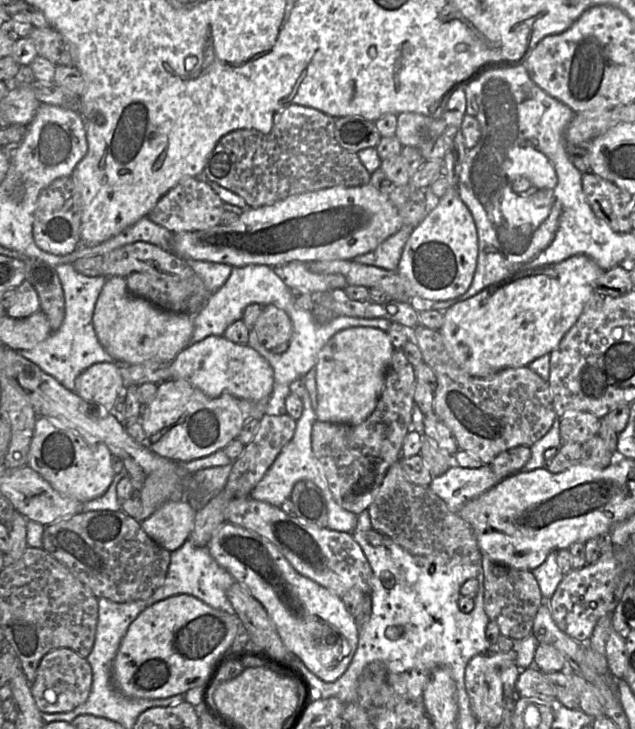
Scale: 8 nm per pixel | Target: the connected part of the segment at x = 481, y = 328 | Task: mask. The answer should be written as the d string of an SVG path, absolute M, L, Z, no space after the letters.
M577 254L559 263L527 270L490 285L443 313L444 322L439 332L444 345L451 358L474 377L486 377L505 368L528 366L558 346L580 317L591 295L596 292L596 283L603 272L590 257Z

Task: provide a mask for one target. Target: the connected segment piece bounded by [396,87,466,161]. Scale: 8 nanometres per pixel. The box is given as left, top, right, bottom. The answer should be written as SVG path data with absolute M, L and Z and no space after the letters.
M464 87L456 88L446 103L440 118L432 118L416 112L398 113L398 125L396 137L403 146L417 148L423 155L425 161L443 160L447 146L455 134L461 130L461 123L466 114L466 95Z

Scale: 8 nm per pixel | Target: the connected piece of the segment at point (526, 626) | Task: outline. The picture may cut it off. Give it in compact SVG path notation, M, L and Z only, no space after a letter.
M482 554L482 575L484 577L484 610L490 621L495 622L502 636L520 640L532 633L537 611L544 601L534 574L493 562Z

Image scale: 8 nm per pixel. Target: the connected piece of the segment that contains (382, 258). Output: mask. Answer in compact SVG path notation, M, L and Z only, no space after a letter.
M402 226L401 229L387 238L378 247L366 254L355 257L355 262L382 268L388 271L397 270L402 251L415 227Z

